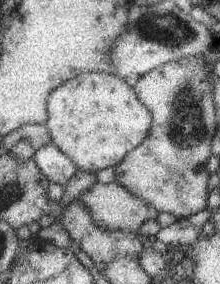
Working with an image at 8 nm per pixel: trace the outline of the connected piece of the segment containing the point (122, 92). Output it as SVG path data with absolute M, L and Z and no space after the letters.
M78 74L48 94L45 112L50 141L77 170L92 175L114 169L143 142L151 128L150 114L136 99L130 81L115 74Z

